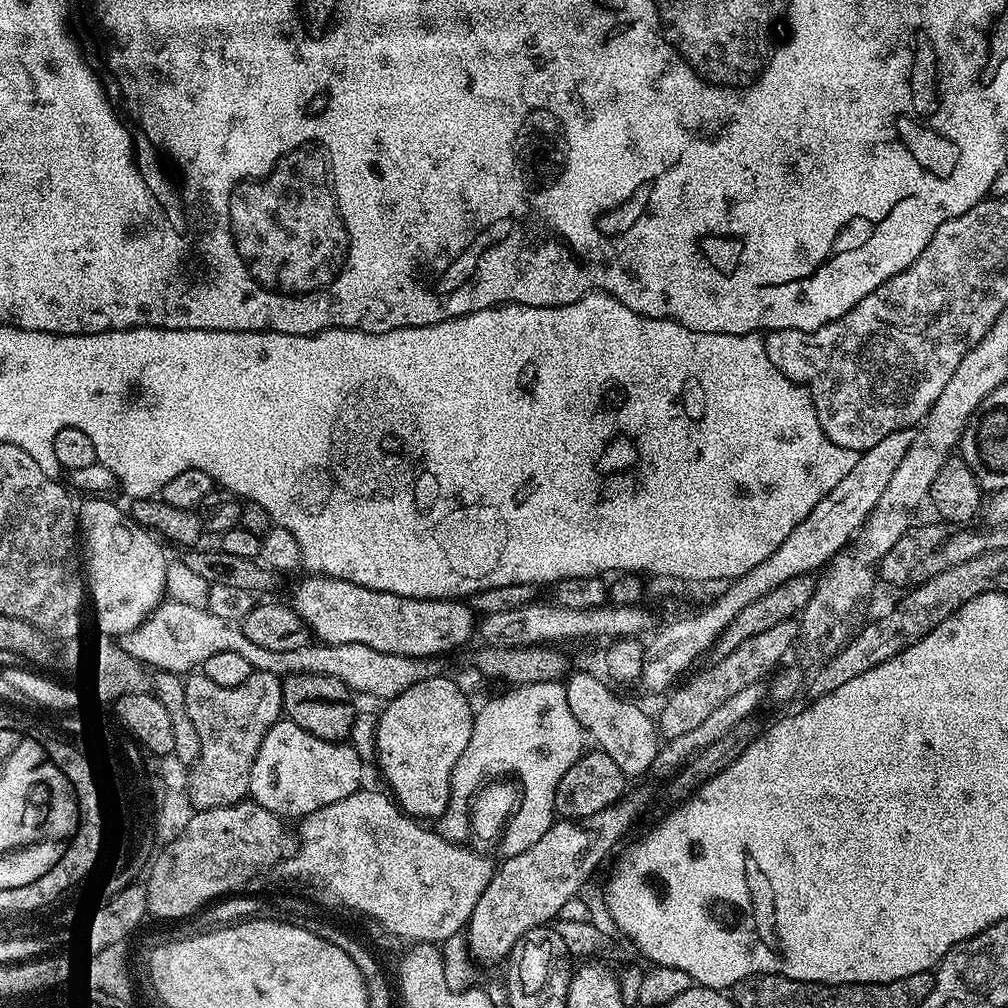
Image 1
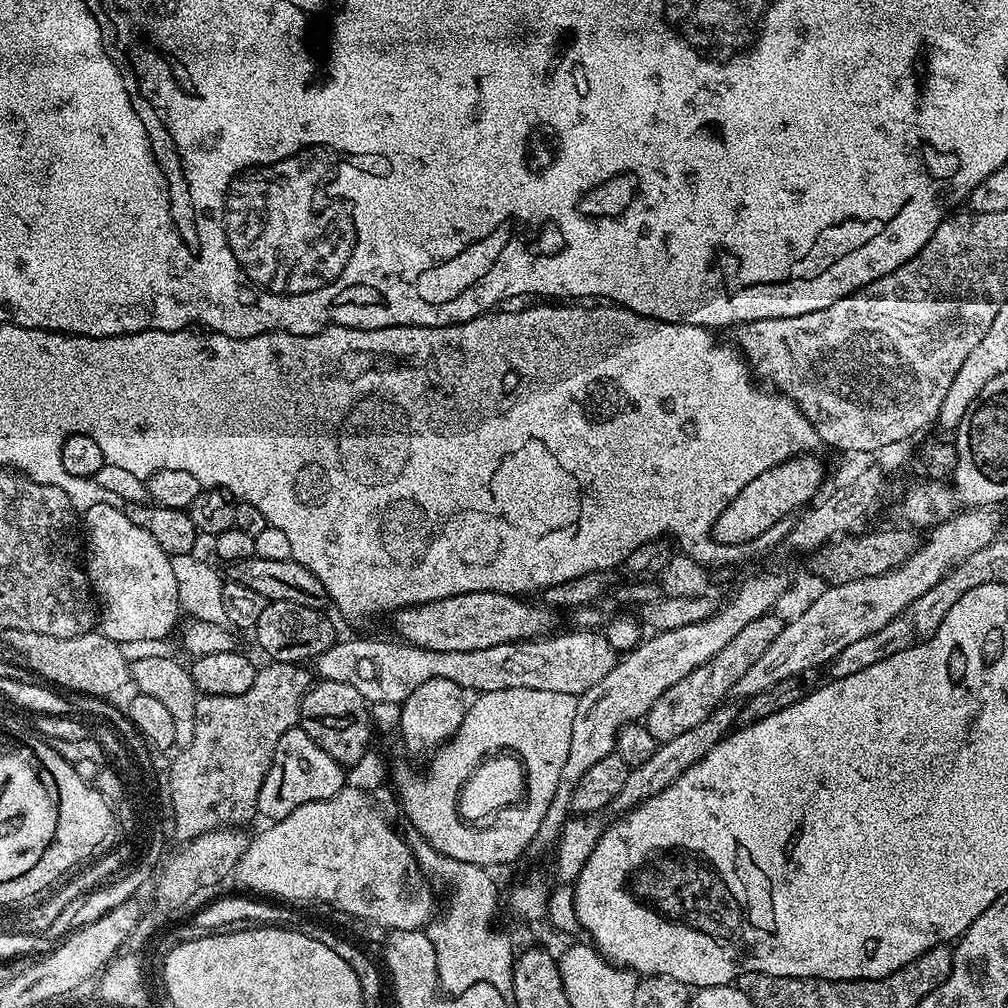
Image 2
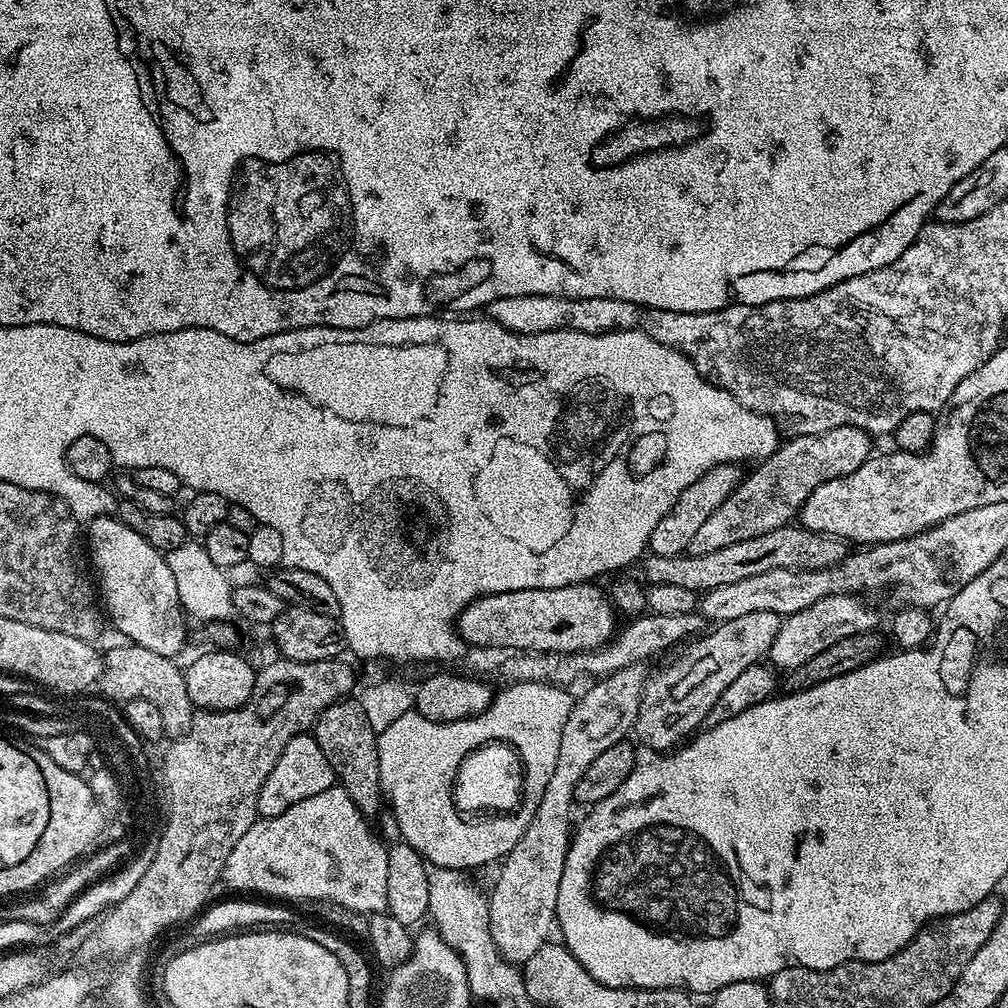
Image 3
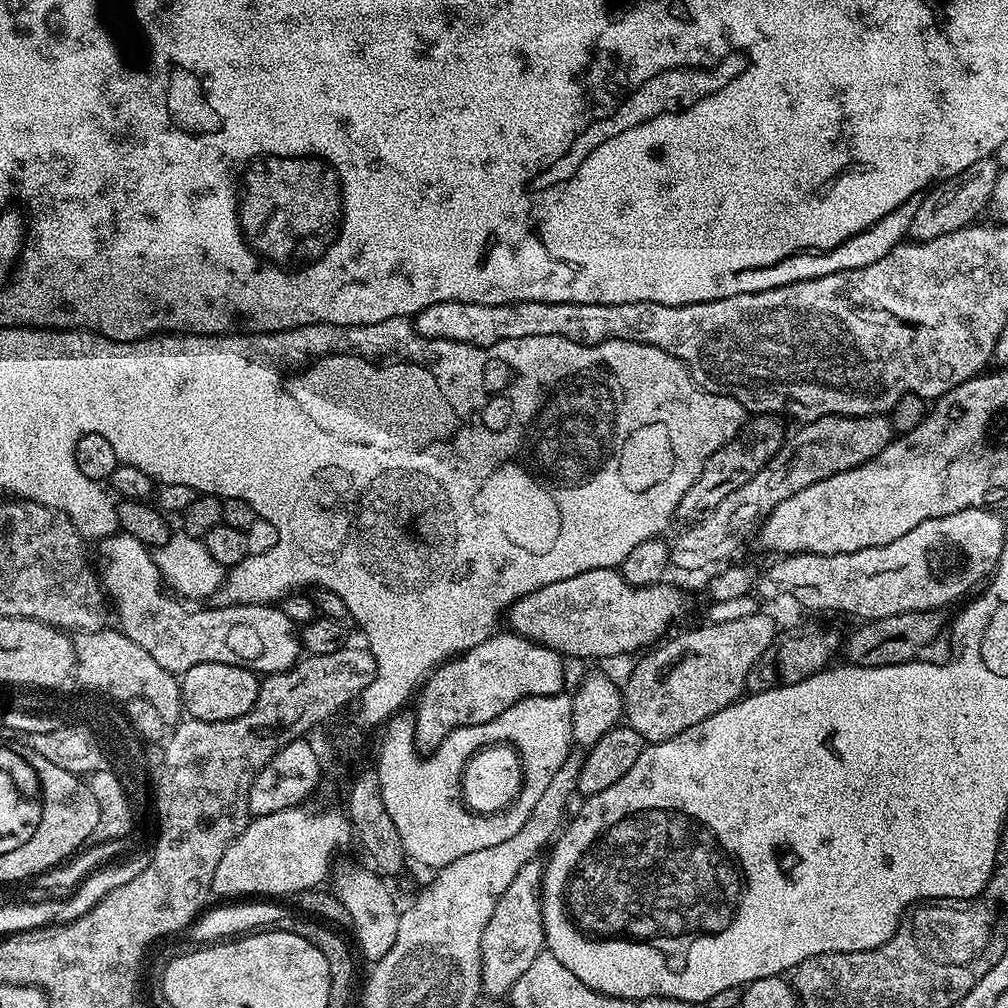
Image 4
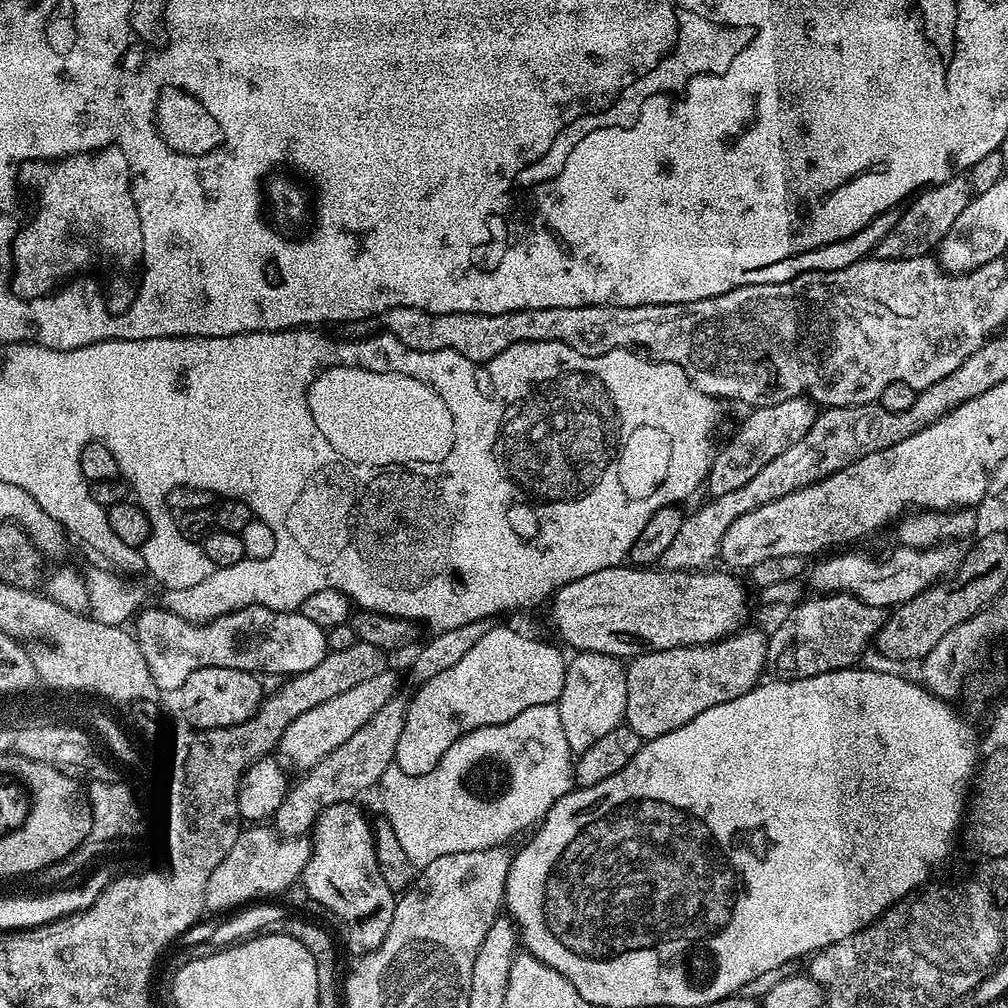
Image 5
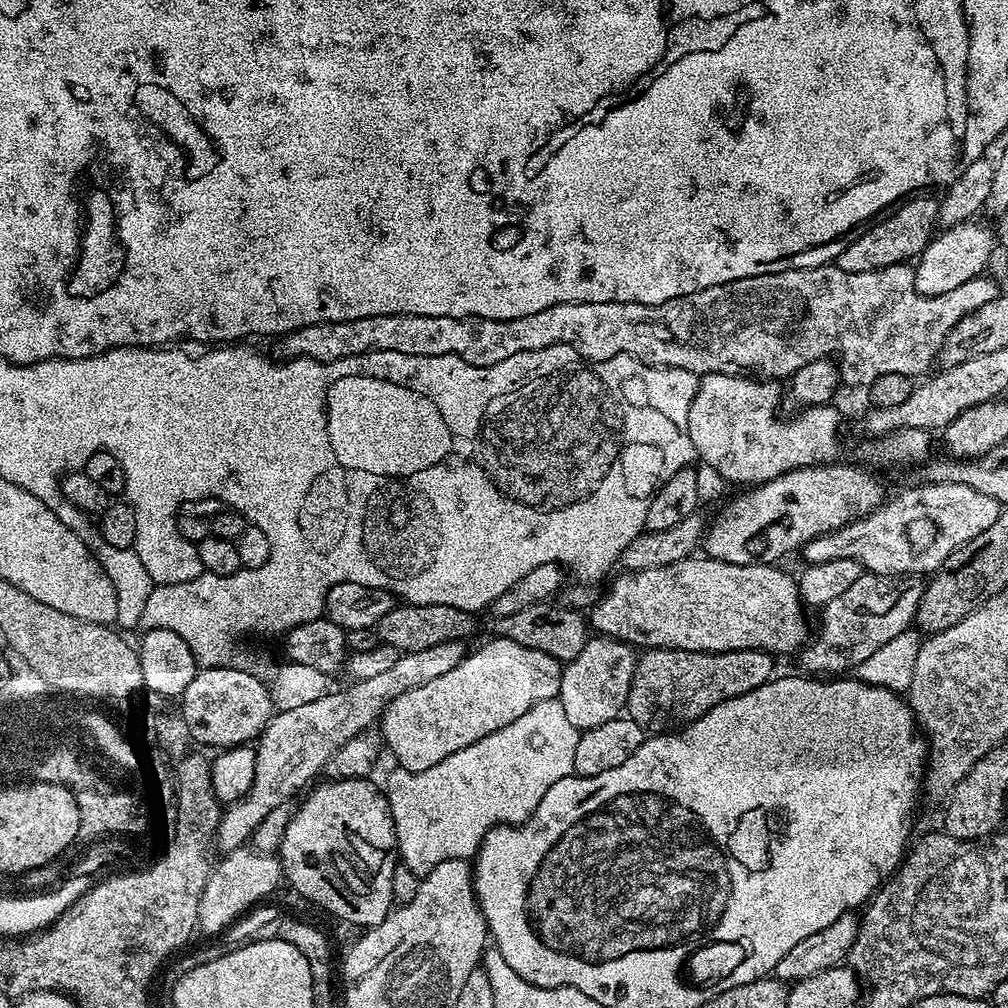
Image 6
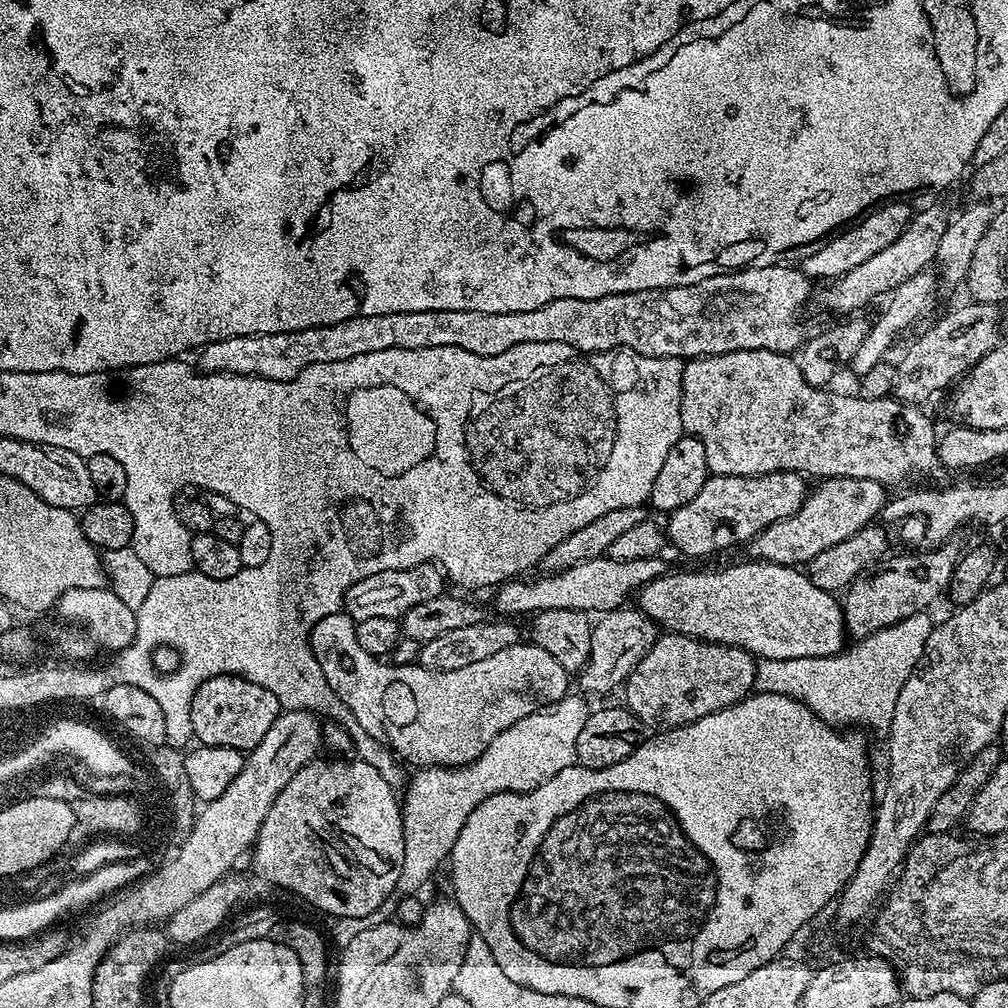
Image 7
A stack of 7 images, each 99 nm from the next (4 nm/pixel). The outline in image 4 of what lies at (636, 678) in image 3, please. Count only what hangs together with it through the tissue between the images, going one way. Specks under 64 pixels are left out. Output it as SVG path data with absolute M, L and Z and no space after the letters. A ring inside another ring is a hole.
M535 859L526 861L518 870L514 882L498 898L480 943L480 987L489 997L511 993L514 982L534 962L539 952L545 951L544 915L540 906L542 868Z

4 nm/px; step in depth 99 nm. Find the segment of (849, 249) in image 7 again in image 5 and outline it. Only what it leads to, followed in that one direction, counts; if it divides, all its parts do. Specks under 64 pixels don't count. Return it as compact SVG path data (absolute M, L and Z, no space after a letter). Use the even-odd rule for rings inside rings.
M967 175L955 176L941 184L934 184L931 188L925 188L919 194L911 197L908 209L894 222L890 234L882 238L874 249L875 259L878 260L901 260L902 258L918 258L935 253L939 249L942 238L950 234L950 226L962 210L972 201L972 181Z

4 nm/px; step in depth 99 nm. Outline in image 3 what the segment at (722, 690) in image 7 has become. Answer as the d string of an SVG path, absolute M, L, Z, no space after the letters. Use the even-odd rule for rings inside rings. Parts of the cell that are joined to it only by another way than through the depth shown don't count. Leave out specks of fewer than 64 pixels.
M765 611L722 621L712 628L713 632L705 631L699 638L693 639L689 643L693 644L673 664L666 665L653 676L651 673L644 686L638 718L634 725L634 736L644 743L641 745L648 750L672 750L681 742L687 741L703 725L706 714L710 714L710 706L718 702L722 690L726 690L726 686L730 686L730 682L734 682L734 678L738 678L742 670L746 670L751 664L761 663L769 655L771 644L778 636L781 621L780 614Z

